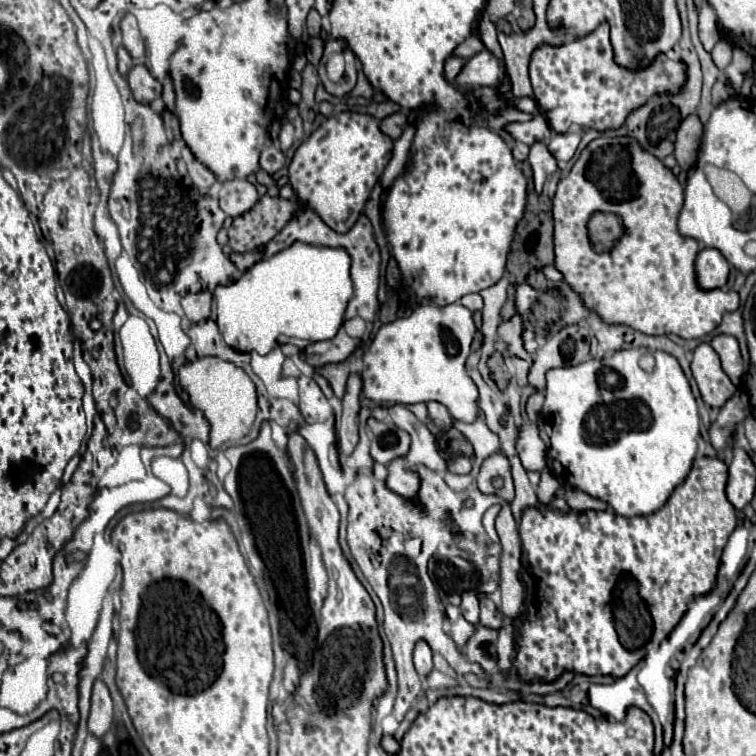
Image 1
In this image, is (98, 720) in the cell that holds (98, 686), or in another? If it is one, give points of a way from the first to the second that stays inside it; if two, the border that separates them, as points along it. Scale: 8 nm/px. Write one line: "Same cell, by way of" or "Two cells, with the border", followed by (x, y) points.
Same cell, by way of (96, 717)

